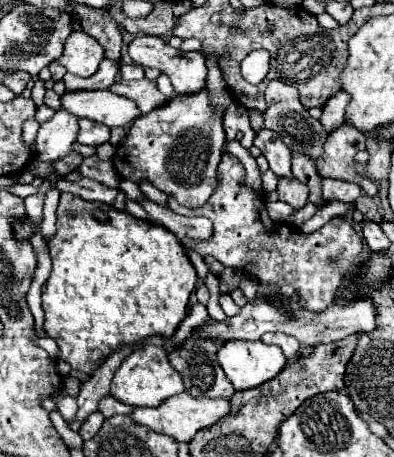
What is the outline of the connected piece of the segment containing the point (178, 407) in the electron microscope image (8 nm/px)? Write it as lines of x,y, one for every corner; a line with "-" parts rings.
179,393
179,395
173,395
171,399
165,399
165,403
161,403
159,407
155,409
149,409
149,407
135,407
131,417
135,419
135,423
139,425
145,425
145,427
151,427
153,431
159,431
159,433
165,433
165,435
171,435
175,441
191,441
195,437
197,431
201,429
207,429
211,427
213,423
217,423
219,419
227,417
231,413
231,403
229,399
209,399
209,397
191,397
189,393

